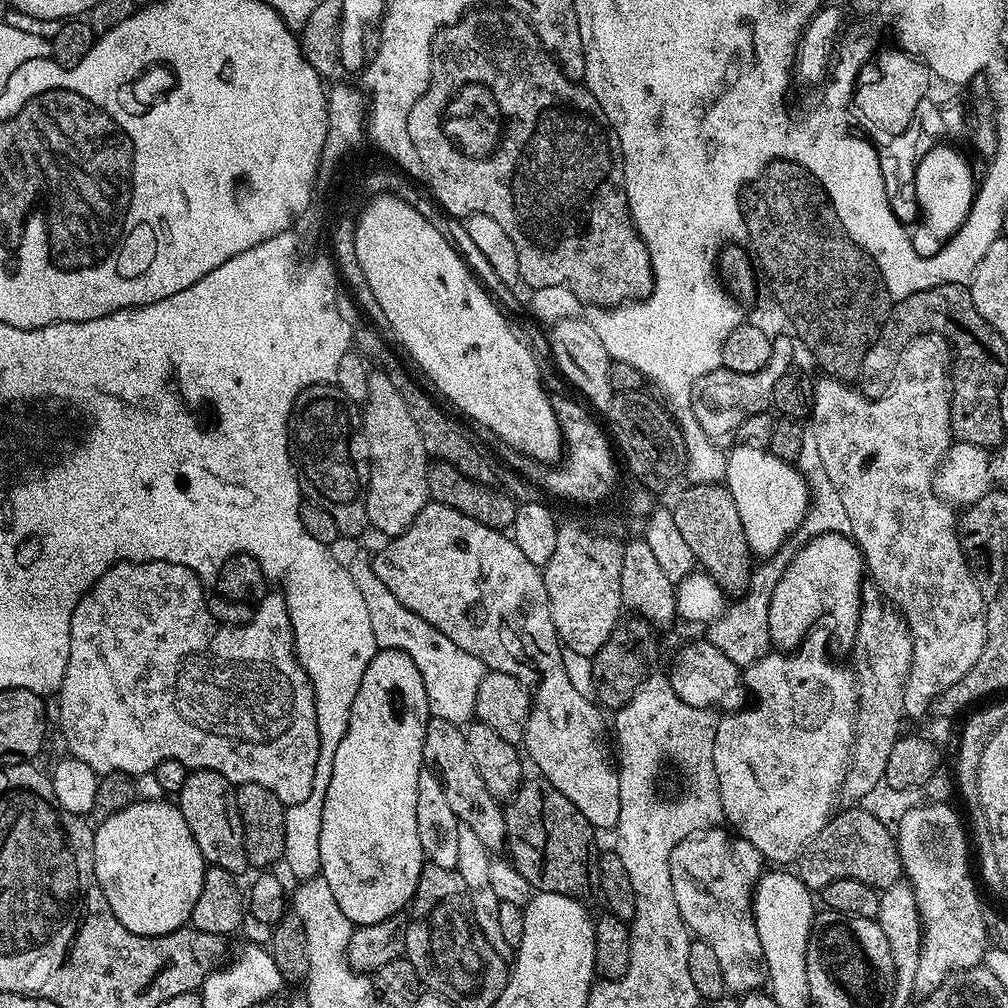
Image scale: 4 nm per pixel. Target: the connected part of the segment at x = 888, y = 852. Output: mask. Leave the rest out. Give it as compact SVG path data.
M848 806L845 812L837 811L828 825L800 851L798 857L798 875L800 881L809 890L819 890L838 878L854 878L858 882L866 882L871 888L883 890L901 879L900 849L896 846L889 825L883 824L872 814L865 812L860 806Z

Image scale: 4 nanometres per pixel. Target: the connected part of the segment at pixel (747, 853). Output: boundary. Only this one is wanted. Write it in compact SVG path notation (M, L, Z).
M724 826L688 836L678 842L670 854L674 902L678 902L680 916L689 933L714 949L729 993L755 992L766 980L762 942L758 942L758 930L752 917L752 894L765 868L761 852Z

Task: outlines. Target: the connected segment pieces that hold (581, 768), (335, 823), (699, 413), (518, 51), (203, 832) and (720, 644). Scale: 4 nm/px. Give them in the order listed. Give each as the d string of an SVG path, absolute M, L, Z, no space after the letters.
M435 502L425 504L410 527L385 544L388 545L376 557L371 557L370 563L386 590L390 590L406 610L418 614L418 618L426 618L430 626L446 634L454 646L462 646L466 654L474 654L485 669L510 674L519 684L527 686L530 707L522 741L526 756L528 751L533 766L540 771L537 773L566 794L566 798L582 810L593 829L615 829L620 809L619 774L613 757L608 757L610 736L604 733L605 713L591 699L588 701L568 677L568 668L564 665L566 652L556 634L554 618L550 618L541 565L530 562L530 558L518 550L511 535L501 529L482 526L482 522L474 522L474 518Z
M382 648L376 657L366 666L366 674L362 674L362 686L358 686L358 694L354 694L354 706L350 706L348 729L342 734L342 742L334 750L334 768L331 770L330 786L326 786L326 802L322 806L322 826L318 834L318 854L320 855L319 875L330 886L335 901L338 902L342 914L354 926L363 926L389 920L391 916L401 915L411 905L412 896L416 893L418 878L425 866L422 842L418 842L418 774L425 767L424 741L400 740L400 696L396 693L396 663L402 660L401 653L393 648Z
M777 335L773 339L770 362L766 362L766 366L762 366L762 370L754 374L734 374L721 366L715 368L710 374L698 378L698 382L692 388L694 418L698 418L698 426L702 426L702 430L714 443L721 446L731 445L732 435L735 437L739 433L748 418L760 412L769 411L774 394L774 382L778 382L778 378L793 367L793 337L788 336Z
M481 6L467 12L460 20L447 24L436 35L432 43L430 82L410 110L408 129L410 142L414 142L414 150L418 150L418 158L424 167L423 179L428 180L427 187L435 203L448 216L450 214L467 218L477 212L494 218L494 222L498 222L498 226L506 230L510 242L514 242L514 251L518 254L518 274L525 285L529 284L529 289L566 286L588 306L626 304L629 300L642 300L652 293L652 263L644 239L636 232L632 225L632 215L628 212L624 159L620 153L618 138L608 124L602 106L598 106L594 94L588 91L583 83L566 78L566 74L562 74L551 54L540 45L534 30L517 12L504 10L504 13L500 13L496 8Z
M198 768L189 771L186 783L178 790L178 796L180 813L182 818L186 818L186 826L190 826L190 834L194 834L194 842L198 842L198 850L202 850L205 865L233 874L249 871L242 818L238 814L236 790L232 781L214 770Z
M810 424L804 425L803 428L803 454L800 459L800 469L802 477L808 484L810 499L810 507L803 522L775 555L763 559L755 567L747 591L741 593L741 596L731 603L723 615L713 621L706 630L708 632L706 639L730 658L732 663L741 668L753 664L756 660L767 655L771 649L769 638L770 601L774 596L775 587L781 581L782 574L786 572L786 568L793 561L796 549L824 533L840 533L843 536L852 533L850 514L843 507L842 498L839 497L834 482L827 477L822 458L819 457L818 436Z

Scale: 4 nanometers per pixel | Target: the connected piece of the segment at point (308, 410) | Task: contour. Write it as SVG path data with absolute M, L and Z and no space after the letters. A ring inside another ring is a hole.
M335 383L315 384L298 394L292 403L292 415L288 417L288 447L292 453L292 462L296 466L296 476L300 479L300 491L305 501L322 506L334 518L340 536L360 536L364 528L369 527L366 506L364 505L365 485L356 477L356 468L352 465L352 456L348 453L348 416L344 413L345 397Z

